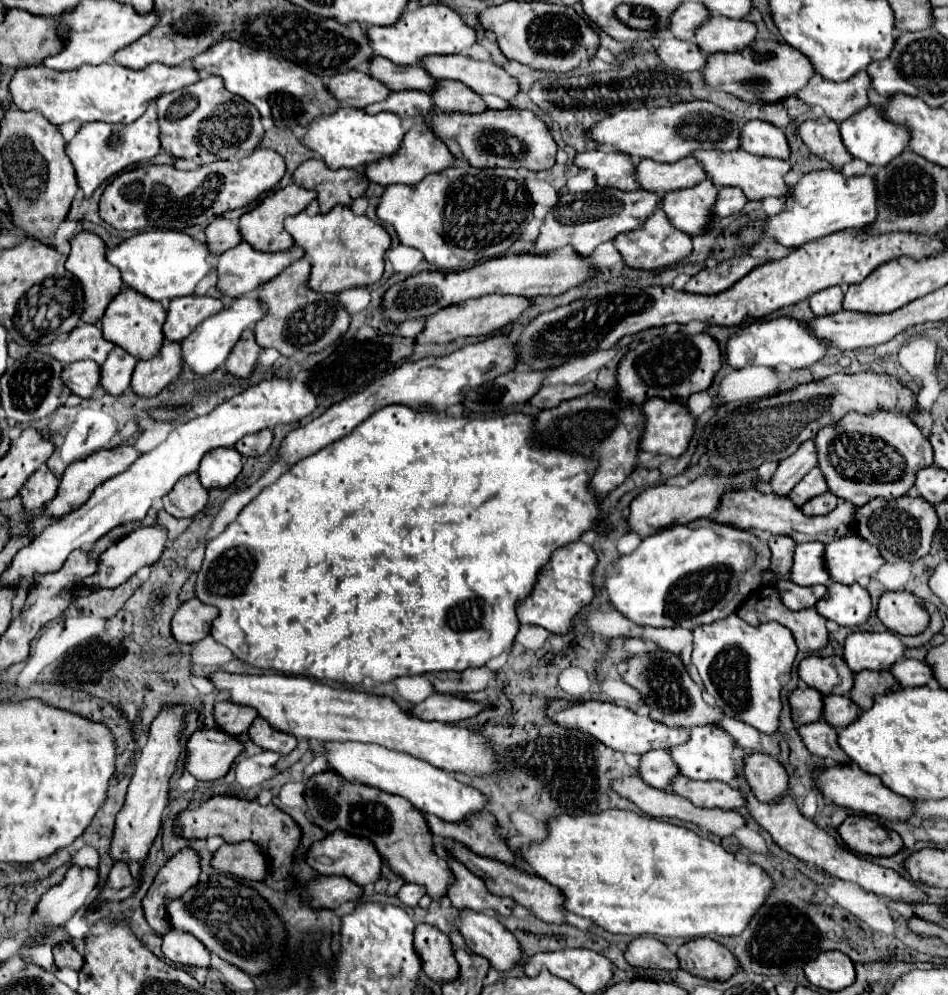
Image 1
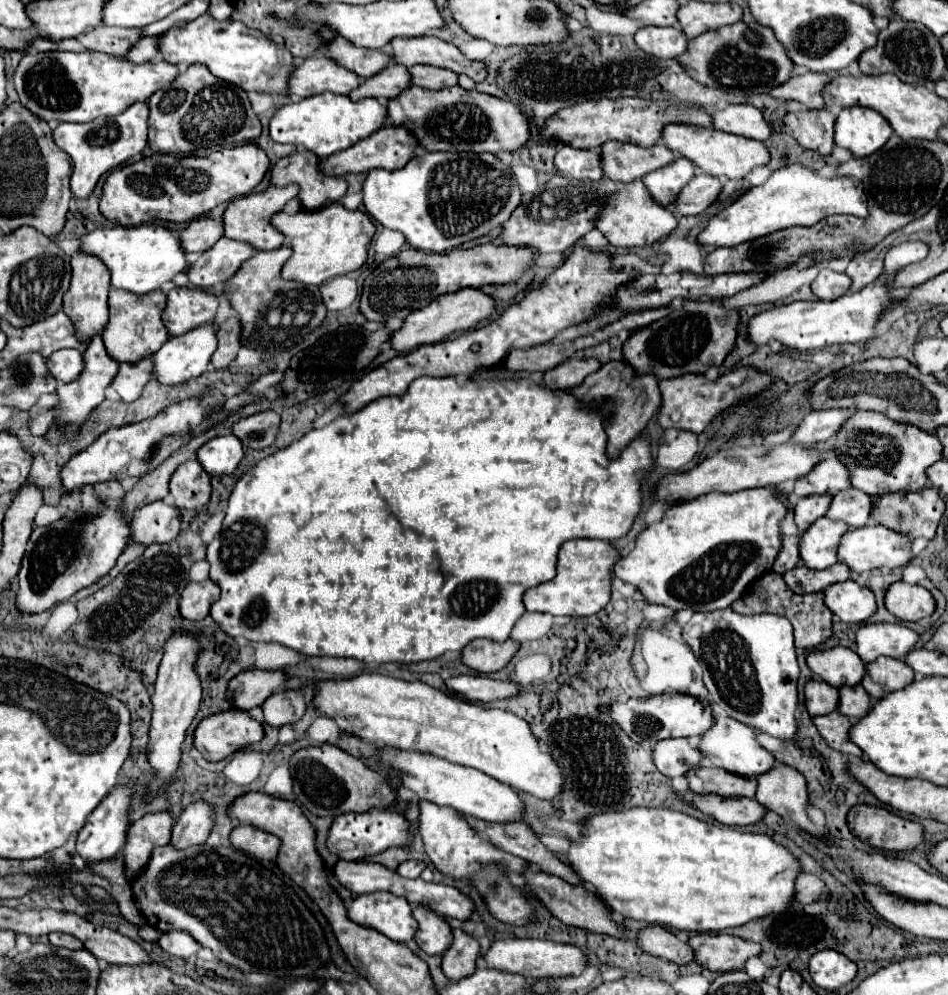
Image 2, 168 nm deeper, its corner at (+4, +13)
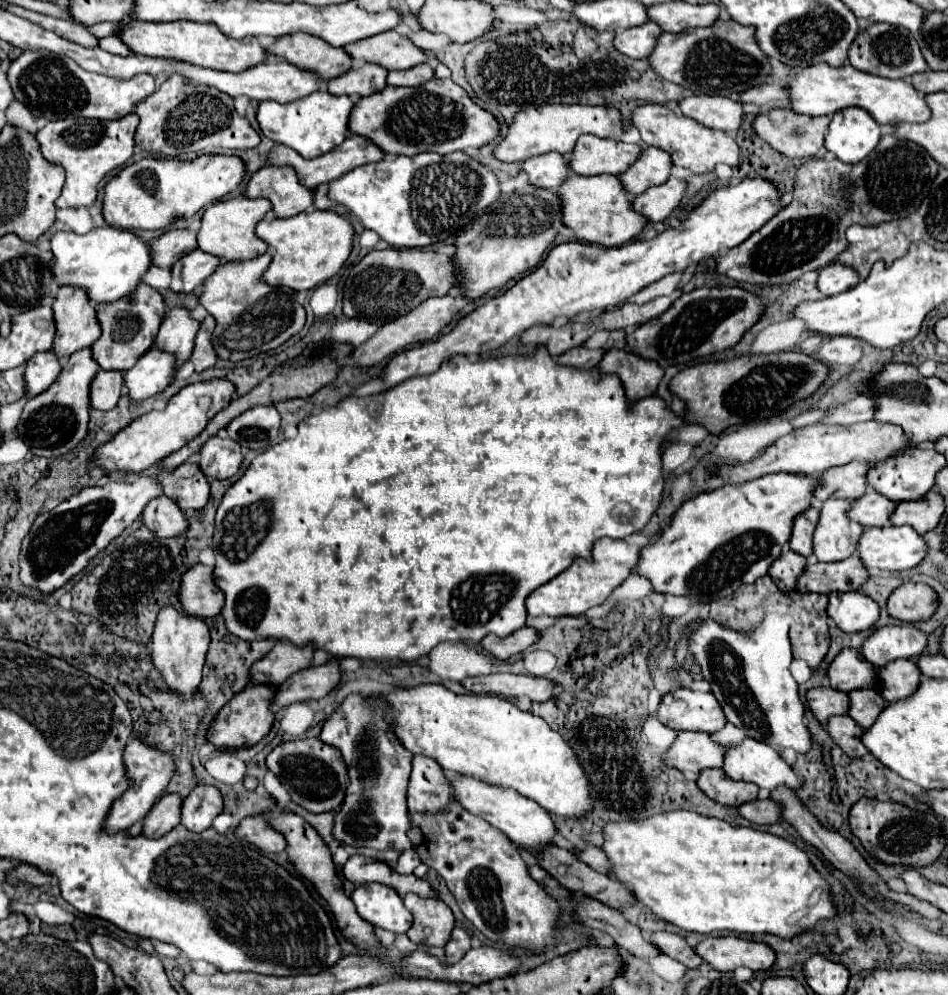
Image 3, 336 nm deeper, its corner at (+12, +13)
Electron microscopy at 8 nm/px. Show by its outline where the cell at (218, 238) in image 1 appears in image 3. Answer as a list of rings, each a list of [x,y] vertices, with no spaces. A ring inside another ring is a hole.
[[[171,229],[163,233],[153,245],[153,261],[159,267],[171,267],[181,255],[197,249],[197,231]]]

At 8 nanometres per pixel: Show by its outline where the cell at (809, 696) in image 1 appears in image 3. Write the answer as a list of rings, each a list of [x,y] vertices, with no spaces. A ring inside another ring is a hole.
[[[833,687],[809,689],[805,697],[811,713],[821,725],[825,725],[831,715],[845,715],[849,709],[849,697]]]

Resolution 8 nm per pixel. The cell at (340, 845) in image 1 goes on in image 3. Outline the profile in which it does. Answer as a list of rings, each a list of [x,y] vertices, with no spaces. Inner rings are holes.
[[[349,695],[341,707],[325,721],[319,739],[335,745],[347,763],[351,785],[347,787],[345,803],[335,813],[333,837],[351,847],[371,847],[377,851],[407,851],[413,849],[409,839],[411,823],[407,815],[407,781],[411,773],[411,755],[389,735],[389,727],[365,711],[365,699],[371,695]]]

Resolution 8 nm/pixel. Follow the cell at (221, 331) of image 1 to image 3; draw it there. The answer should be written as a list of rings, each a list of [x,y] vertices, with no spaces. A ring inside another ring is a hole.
[[[155,345],[137,361],[137,365],[125,371],[125,385],[133,401],[143,401],[165,391],[175,375],[177,357]]]

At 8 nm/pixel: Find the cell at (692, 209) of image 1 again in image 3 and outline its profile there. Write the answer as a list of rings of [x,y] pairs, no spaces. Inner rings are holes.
[[[647,147],[645,155],[641,155],[641,159],[633,163],[629,171],[621,173],[619,179],[627,189],[627,195],[635,197],[645,193],[653,185],[663,185],[671,175],[671,167],[673,167],[673,161],[669,153],[657,147]]]

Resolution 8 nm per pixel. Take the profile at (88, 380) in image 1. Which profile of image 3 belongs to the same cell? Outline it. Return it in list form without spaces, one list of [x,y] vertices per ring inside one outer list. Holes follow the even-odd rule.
[[[45,351],[33,355],[33,359],[27,361],[25,369],[25,383],[27,383],[27,393],[37,395],[43,393],[61,373],[61,363],[55,351]]]

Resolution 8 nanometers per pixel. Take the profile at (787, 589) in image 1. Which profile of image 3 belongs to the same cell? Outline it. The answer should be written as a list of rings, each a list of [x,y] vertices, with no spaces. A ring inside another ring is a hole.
[[[849,557],[839,563],[813,563],[797,577],[797,591],[831,593],[831,591],[857,591],[867,579],[867,569],[861,567],[857,557]],[[855,571],[855,583],[853,583]]]

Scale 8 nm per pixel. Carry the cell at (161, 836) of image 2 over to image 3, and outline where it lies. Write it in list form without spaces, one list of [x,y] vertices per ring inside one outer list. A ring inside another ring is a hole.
[[[173,793],[161,797],[143,819],[141,835],[149,839],[157,839],[169,833],[173,827],[179,825],[179,815],[181,815],[181,797]]]

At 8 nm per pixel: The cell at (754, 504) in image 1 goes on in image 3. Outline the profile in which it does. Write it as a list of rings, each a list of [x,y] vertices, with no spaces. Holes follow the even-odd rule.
[[[867,491],[851,503],[847,517],[863,527],[883,527],[889,525],[889,515],[893,509],[895,501],[885,499],[877,491]]]

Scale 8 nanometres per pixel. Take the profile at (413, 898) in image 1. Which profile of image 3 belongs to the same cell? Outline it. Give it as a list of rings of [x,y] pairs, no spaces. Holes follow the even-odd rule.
[[[409,849],[409,851],[401,853],[401,857],[399,857],[399,861],[397,861],[395,871],[397,871],[397,873],[401,873],[401,875],[409,875],[409,873],[413,873],[413,869],[415,869],[419,863],[421,863],[419,855],[417,855],[413,849]]]

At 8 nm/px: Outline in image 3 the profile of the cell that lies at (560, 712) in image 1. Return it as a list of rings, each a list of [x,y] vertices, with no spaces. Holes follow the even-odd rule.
[[[687,689],[667,693],[661,699],[655,717],[673,731],[715,733],[727,723],[721,707],[717,707],[717,699],[713,699],[711,693]]]

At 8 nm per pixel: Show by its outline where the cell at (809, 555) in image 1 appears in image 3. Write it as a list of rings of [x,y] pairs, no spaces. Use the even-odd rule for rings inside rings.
[[[827,499],[813,533],[813,555],[819,563],[843,561],[853,555],[857,535],[863,527],[853,523],[845,513],[851,507],[847,499]]]

